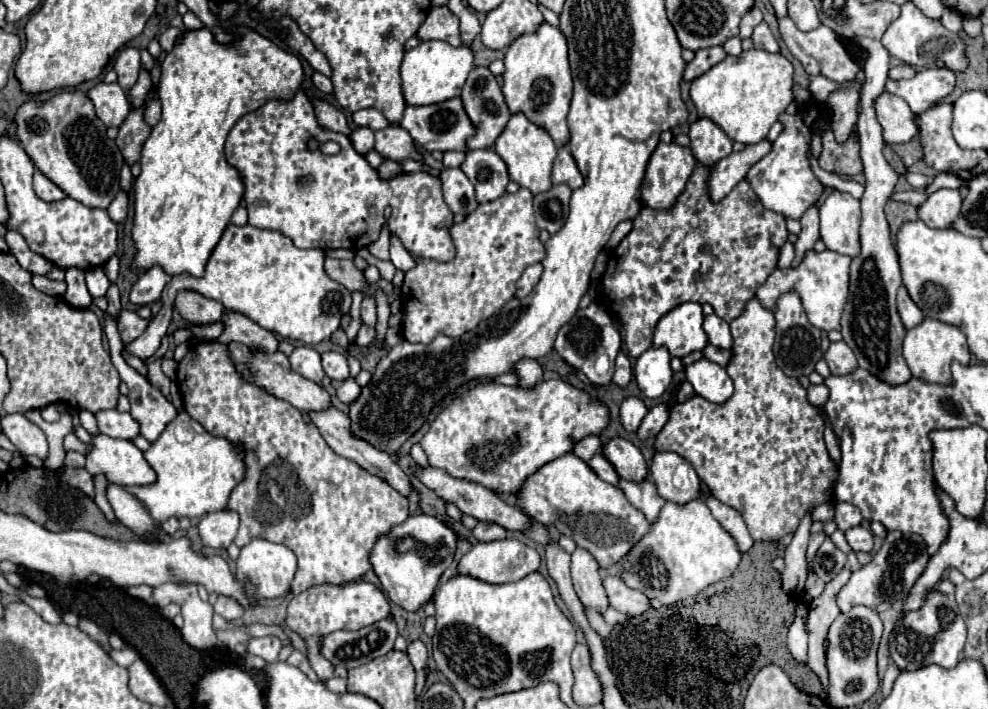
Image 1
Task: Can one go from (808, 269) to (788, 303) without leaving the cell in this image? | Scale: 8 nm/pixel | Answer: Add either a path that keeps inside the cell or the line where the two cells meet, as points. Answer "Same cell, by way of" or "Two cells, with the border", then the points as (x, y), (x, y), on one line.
Two cells, with the border (774, 312), (776, 310), (776, 301), (780, 298), (780, 295), (788, 291), (796, 291), (801, 297), (810, 323), (821, 332)

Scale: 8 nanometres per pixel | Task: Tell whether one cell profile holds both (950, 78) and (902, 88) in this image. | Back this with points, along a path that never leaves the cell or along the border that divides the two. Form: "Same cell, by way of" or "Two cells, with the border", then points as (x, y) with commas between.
Same cell, by way of (939, 75)

